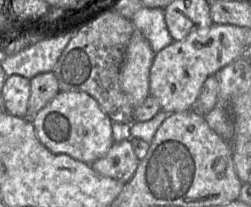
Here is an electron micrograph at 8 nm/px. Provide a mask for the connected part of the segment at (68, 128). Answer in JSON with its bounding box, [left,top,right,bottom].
[31,91,114,164]

